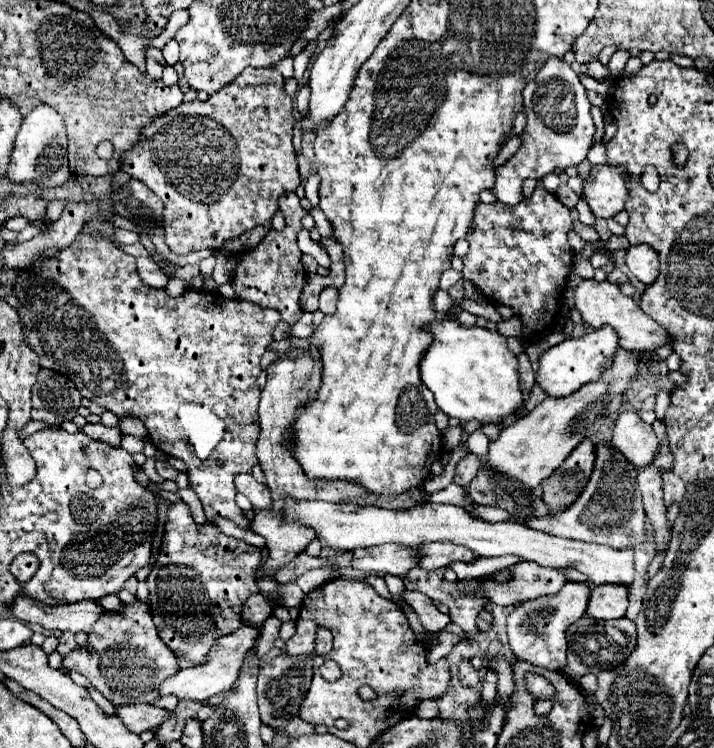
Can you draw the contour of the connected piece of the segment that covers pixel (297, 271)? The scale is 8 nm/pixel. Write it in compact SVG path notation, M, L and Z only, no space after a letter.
M294 192L282 194L279 198L279 210L286 216L286 228L270 230L256 248L240 252L234 268L232 288L240 300L248 300L260 308L274 308L282 314L282 320L294 324L302 316L300 294L306 282L306 272L300 264L300 248L298 248L298 232L302 230L300 220L304 218L304 210L300 206L300 198Z

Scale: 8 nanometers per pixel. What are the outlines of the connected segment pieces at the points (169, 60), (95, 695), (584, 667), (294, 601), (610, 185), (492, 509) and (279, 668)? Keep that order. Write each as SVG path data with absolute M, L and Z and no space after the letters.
M170 40L164 48L162 48L162 52L164 52L164 60L166 60L166 64L170 64L170 66L174 66L176 62L178 62L178 44L176 44L176 40Z
M90 686L88 690L90 690L92 700L94 700L94 702L96 702L96 704L98 704L102 710L106 710L108 714L114 714L114 716L116 716L116 708L114 708L114 706L112 706L112 704L110 704L110 702L104 698L104 696L100 696L100 692L96 692L92 686Z
M582 616L576 624L568 628L568 664L562 670L570 680L578 682L582 674L600 674L604 668L614 668L616 664L622 664L626 656L630 656L630 650L636 648L636 624L628 618L602 622L592 620L590 616Z
M286 582L286 584L278 584L278 598L280 598L280 606L292 608L302 604L304 592L298 588L296 582Z
M592 166L590 170L590 180L584 184L582 192L584 200L590 204L590 210L596 218L610 218L624 210L626 200L628 200L628 170L624 166Z
M476 506L476 510L472 512L474 518L486 520L486 522L504 522L504 520L516 520L514 516L510 516L508 512L496 508L496 506Z
M278 656L274 660L270 660L268 664L260 666L260 674L258 674L258 706L260 706L260 716L262 722L268 724L270 728L274 728L276 732L284 730L288 726L288 722L298 716L300 704L304 702L304 696L310 688L310 680L312 680L312 660L304 658L304 656Z

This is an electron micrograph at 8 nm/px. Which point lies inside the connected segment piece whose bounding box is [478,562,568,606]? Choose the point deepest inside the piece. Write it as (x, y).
(528, 580)

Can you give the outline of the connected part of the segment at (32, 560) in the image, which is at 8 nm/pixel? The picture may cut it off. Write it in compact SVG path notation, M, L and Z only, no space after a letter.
M30 552L20 554L20 556L12 562L12 574L14 574L20 582L30 580L30 578L34 576L36 568L38 568L38 560L36 560L36 556L32 556Z

